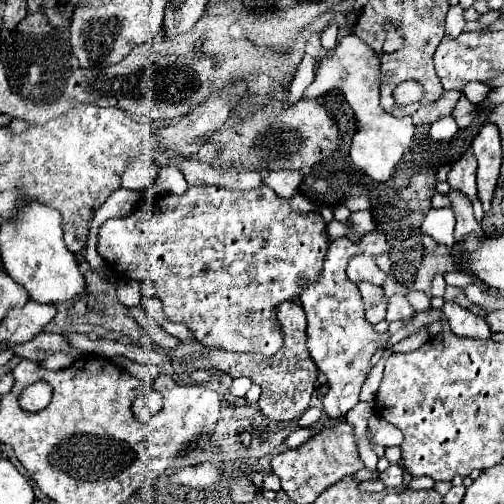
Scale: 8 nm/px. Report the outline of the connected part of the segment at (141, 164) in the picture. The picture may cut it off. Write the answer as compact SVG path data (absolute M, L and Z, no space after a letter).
M132 159L130 165L128 165L128 171L122 175L122 187L130 189L130 191L146 191L154 183L156 175L158 175L158 167L154 165L154 161L150 161L150 159Z

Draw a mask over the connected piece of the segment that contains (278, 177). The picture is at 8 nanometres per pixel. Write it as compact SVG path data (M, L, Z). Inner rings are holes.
M270 171L264 177L264 183L274 189L274 193L278 197L292 197L294 193L298 193L298 187L302 183L302 175L300 171Z

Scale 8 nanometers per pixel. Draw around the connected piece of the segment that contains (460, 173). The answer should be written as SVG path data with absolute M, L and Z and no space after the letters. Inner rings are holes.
M466 151L460 161L448 173L448 185L452 191L464 193L470 201L476 201L476 159L472 159L472 151Z

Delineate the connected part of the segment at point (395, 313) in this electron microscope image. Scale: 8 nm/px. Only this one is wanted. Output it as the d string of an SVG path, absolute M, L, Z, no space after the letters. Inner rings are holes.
M394 295L390 297L388 301L388 315L386 315L386 321L412 321L412 317L416 315L416 311L412 309L412 305L408 303L408 299L404 295Z

